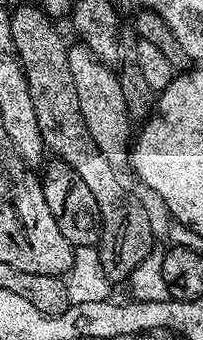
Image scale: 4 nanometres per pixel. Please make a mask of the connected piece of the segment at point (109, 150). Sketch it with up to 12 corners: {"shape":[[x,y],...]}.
{"shape":[[82,42],[68,47],[81,118],[115,169],[133,121],[116,69]]}

